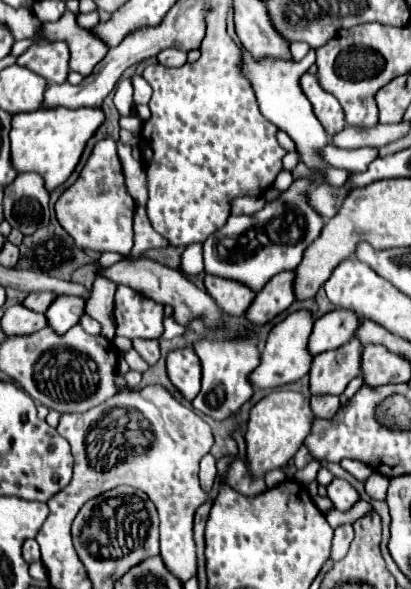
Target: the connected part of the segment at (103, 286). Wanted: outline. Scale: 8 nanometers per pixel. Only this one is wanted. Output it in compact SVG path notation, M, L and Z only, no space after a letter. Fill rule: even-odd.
M98 276L92 294L86 300L86 314L96 318L102 324L102 334L112 342L116 332L114 332L114 320L112 320L112 308L114 308L114 290L116 284Z

